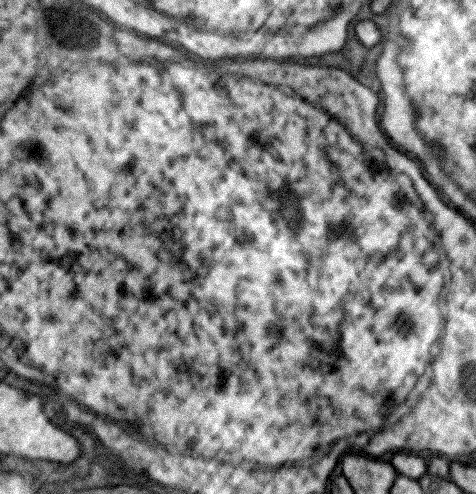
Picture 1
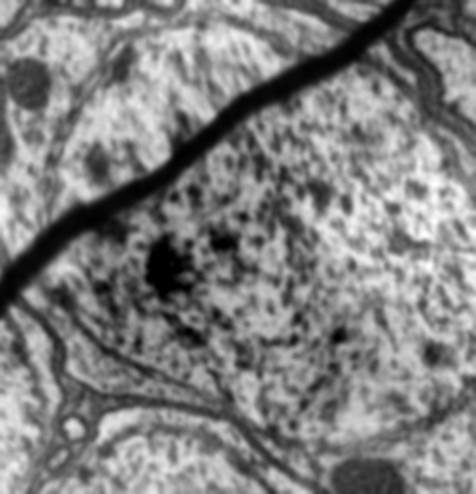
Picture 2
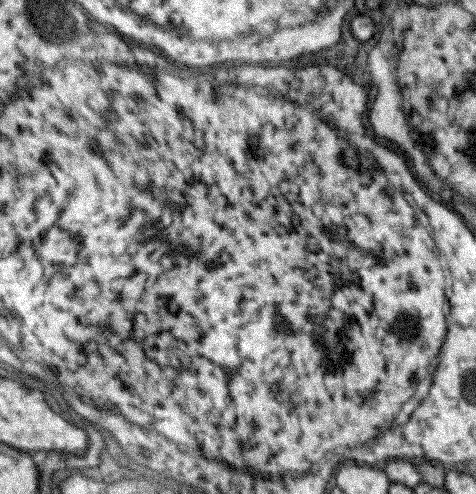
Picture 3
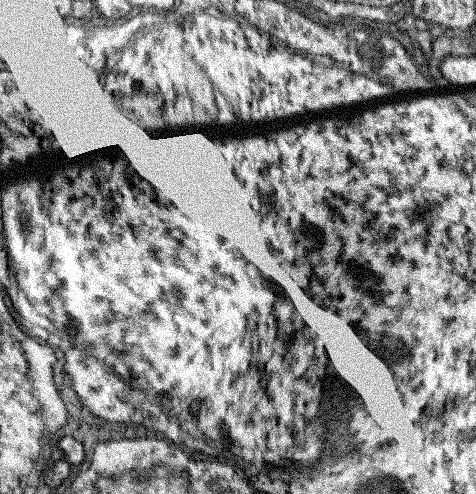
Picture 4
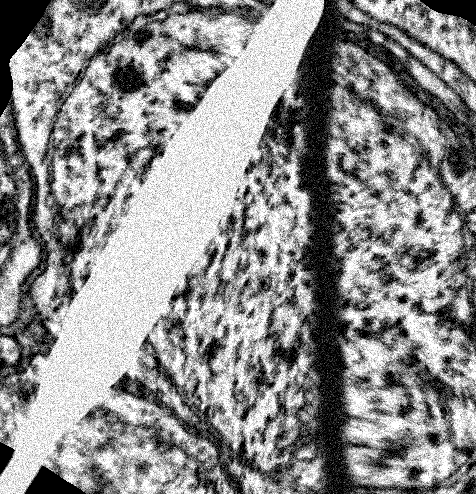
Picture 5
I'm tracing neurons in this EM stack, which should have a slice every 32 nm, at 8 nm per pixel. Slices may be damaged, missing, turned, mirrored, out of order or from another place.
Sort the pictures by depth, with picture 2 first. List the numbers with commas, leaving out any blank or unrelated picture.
2, 1, 3, 5, 4

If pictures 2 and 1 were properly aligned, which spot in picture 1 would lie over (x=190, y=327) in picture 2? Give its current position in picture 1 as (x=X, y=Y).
(x=261, y=151)

